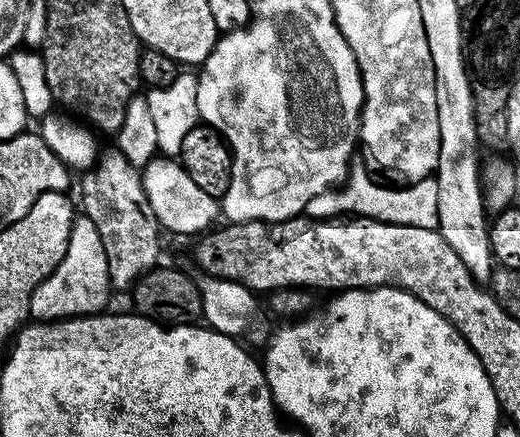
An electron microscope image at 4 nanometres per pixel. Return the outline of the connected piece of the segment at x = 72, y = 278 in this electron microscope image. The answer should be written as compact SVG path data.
M78 217L74 220L64 261L60 261L57 269L34 290L30 298L30 312L38 321L70 321L75 317L93 317L105 308L102 306L109 301L110 291L112 292L112 284L108 257L101 244L100 233L90 219Z

